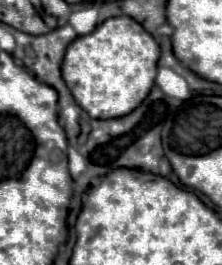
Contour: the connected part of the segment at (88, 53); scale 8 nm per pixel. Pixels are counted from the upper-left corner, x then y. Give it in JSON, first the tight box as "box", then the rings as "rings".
{"box":[62,16,160,118],"rings":[[[130,16],[108,18],[92,34],[70,42],[62,62],[62,78],[90,118],[120,118],[148,96],[156,78],[158,56],[160,46],[136,20]]]}

